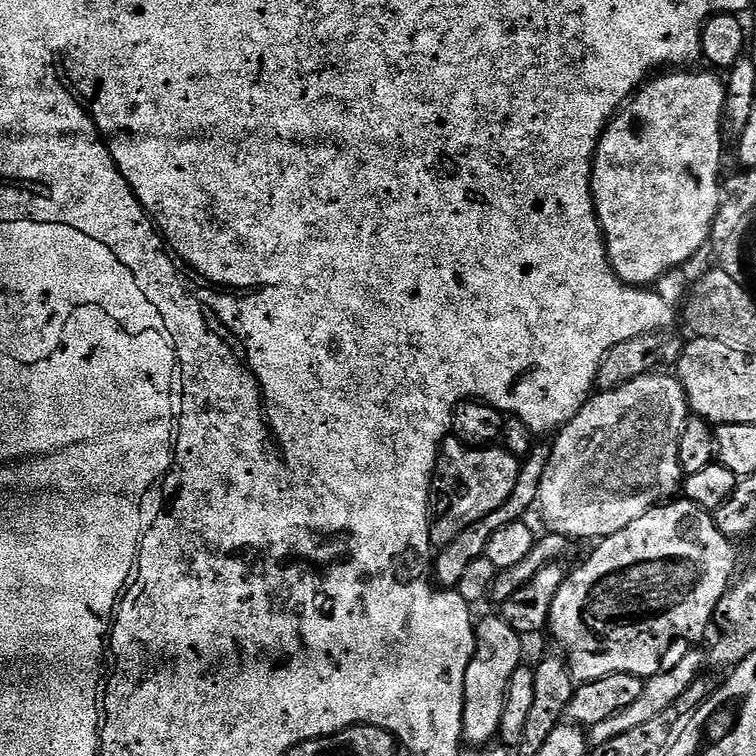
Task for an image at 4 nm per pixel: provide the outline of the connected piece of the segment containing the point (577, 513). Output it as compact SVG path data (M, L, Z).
M664 370L647 372L618 388L597 391L551 441L538 501L538 512L548 523L547 531L566 536L572 542L596 542L618 534L618 530L630 526L630 522L642 518L651 508L675 497L682 484L678 450L688 419L688 393L675 375L667 376Z

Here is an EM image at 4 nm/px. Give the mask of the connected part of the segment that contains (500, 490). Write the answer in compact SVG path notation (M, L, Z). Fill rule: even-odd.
M449 438L440 446L440 457L432 474L430 497L430 538L433 545L443 546L454 542L466 526L474 526L486 514L494 514L498 506L514 494L521 461L503 446L473 446L459 438Z

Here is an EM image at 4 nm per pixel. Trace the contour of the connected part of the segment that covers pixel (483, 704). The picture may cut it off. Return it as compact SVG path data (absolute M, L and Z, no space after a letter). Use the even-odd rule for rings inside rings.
M499 614L488 616L476 624L476 652L472 656L470 666L466 666L464 683L462 730L465 745L488 746L499 737L502 710L508 697L510 678L514 678L514 670L518 670L525 663L523 643L525 644L525 641L520 633Z

